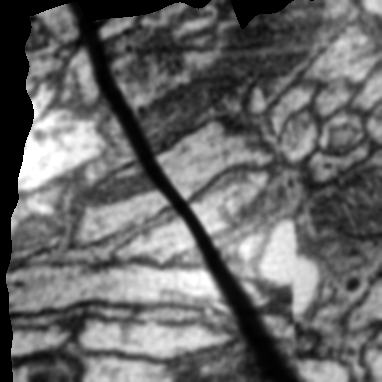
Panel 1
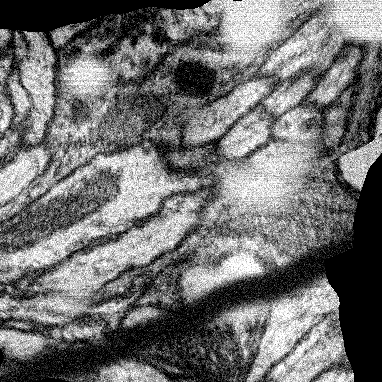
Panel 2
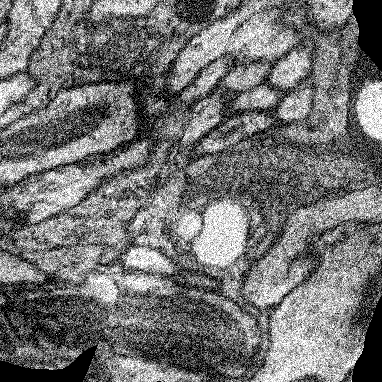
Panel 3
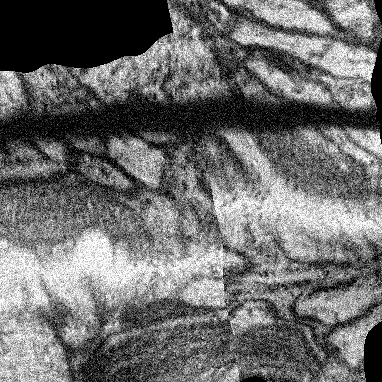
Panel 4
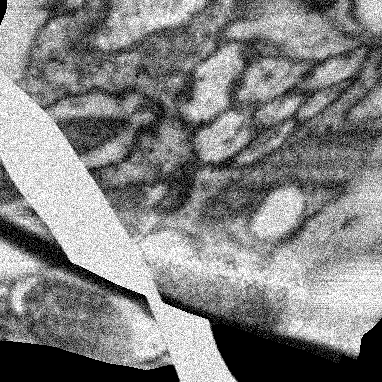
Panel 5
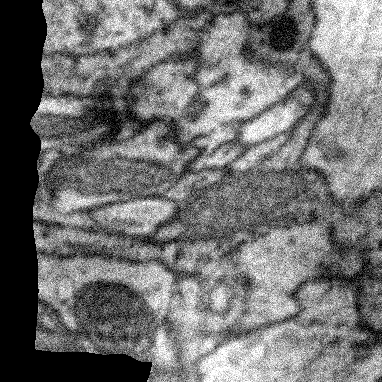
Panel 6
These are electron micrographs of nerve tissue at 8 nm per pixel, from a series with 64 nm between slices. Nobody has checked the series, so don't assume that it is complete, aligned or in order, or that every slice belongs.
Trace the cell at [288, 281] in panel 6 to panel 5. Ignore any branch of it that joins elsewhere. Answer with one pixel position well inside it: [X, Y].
[365, 249]

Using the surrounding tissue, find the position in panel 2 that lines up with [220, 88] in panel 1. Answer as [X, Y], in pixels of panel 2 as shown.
[184, 100]

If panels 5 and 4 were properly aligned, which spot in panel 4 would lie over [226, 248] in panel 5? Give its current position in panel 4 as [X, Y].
[159, 298]

